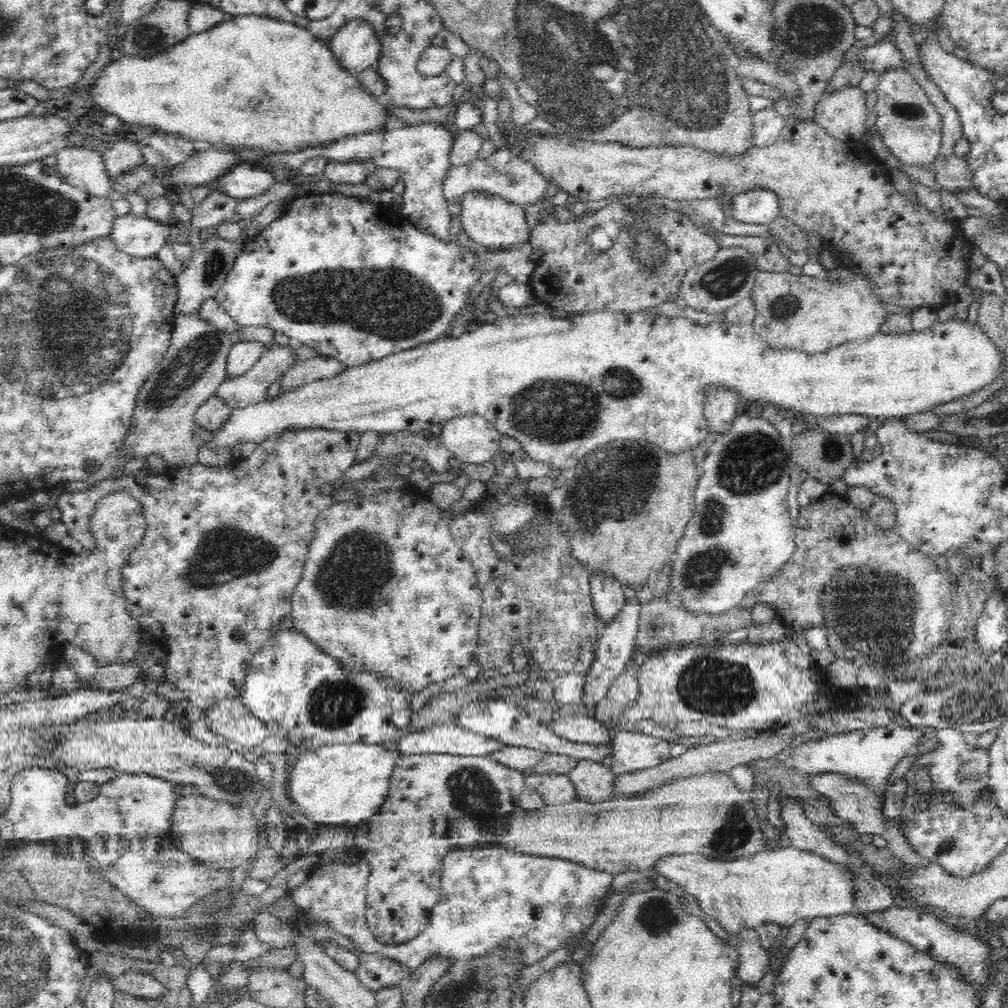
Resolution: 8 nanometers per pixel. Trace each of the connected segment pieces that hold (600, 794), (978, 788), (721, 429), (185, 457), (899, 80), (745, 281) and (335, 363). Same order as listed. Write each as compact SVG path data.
M582 760L567 774L576 790L576 801L599 803L611 799L617 776L610 767Z
M946 728L936 731L936 738L940 740L940 748L918 756L917 760L914 757L910 759L908 762L910 775L918 769L927 768L936 791L951 792L952 800L962 806L969 806L988 786L989 750L974 747L972 739L966 738L957 729Z
M708 389L707 400L703 404L709 430L718 435L727 433L738 414L738 394L728 389Z
M180 314L176 316L170 348L162 362L155 366L154 371L140 388L140 392L136 396L132 418L128 422L128 430L125 431L124 438L116 444L113 450L117 460L131 462L133 459L142 458L148 454L158 454L176 471L190 468L198 463L199 448L192 440L196 423L195 414L200 408L200 404L214 395L218 387L226 381L226 362L232 345L229 332L216 328L204 319L200 319L196 315Z
M895 70L879 77L878 86L875 88L877 100L875 128L878 136L882 136L886 149L896 157L899 166L906 164L930 168L939 156L943 137L941 116L936 105L906 70Z
M738 246L721 248L714 260L694 266L684 276L681 304L703 313L727 312L737 303L752 296L758 272L756 257L748 249Z
M310 358L310 360L296 360L290 364L287 372L281 378L281 390L285 387L300 386L316 379L329 378L344 371L346 365L337 358Z

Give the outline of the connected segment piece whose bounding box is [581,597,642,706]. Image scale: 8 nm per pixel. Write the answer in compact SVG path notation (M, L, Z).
M634 597L630 602L624 604L622 610L610 622L605 624L605 631L596 642L594 662L587 674L586 688L581 700L584 705L594 705L604 699L612 682L631 665L630 660L632 652L634 652L634 642L636 642L640 610L642 610L642 604L638 598Z

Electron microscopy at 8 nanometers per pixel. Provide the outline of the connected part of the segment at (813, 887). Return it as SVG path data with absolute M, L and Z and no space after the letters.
M794 847L766 849L750 858L720 861L699 853L661 856L653 868L675 886L684 886L687 894L695 896L702 914L713 917L729 935L734 936L742 928L760 928L764 923L776 923L783 927L793 925L797 920L816 916L838 916L853 912L854 897L852 879L847 869L833 864L820 856Z

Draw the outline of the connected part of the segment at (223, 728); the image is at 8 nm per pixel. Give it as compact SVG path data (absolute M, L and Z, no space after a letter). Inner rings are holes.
M238 698L223 700L206 709L204 720L214 734L222 736L235 747L240 744L240 750L241 746L258 746L268 734L264 722L249 714Z

